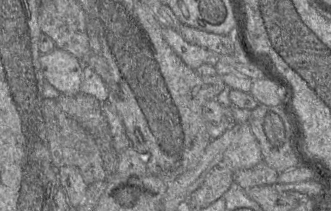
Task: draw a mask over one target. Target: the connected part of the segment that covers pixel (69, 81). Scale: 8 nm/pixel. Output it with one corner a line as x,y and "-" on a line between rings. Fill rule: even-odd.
55,48
39,57
44,80
60,94
80,93
83,64
69,52

